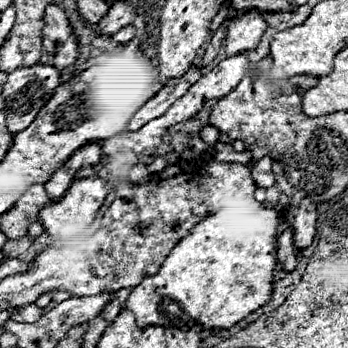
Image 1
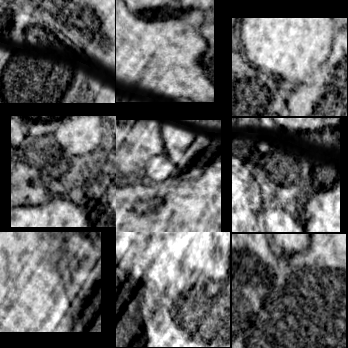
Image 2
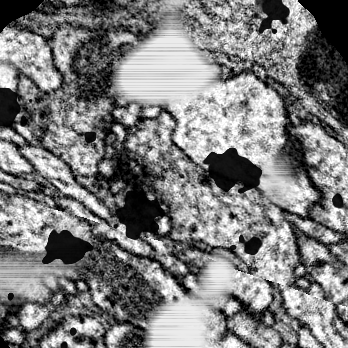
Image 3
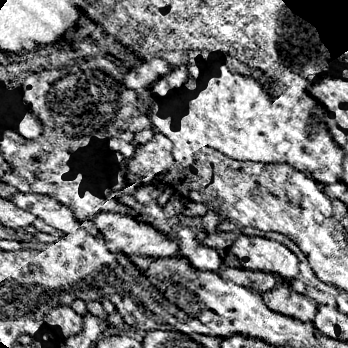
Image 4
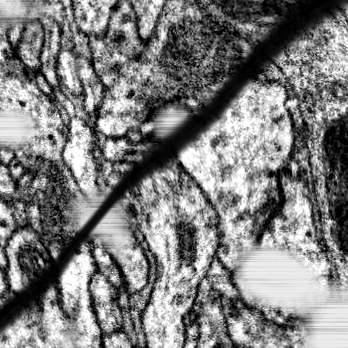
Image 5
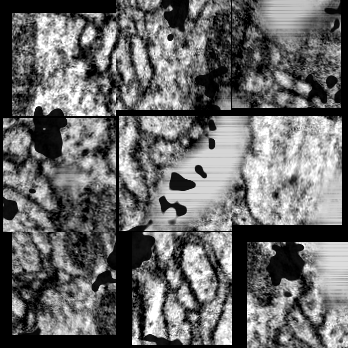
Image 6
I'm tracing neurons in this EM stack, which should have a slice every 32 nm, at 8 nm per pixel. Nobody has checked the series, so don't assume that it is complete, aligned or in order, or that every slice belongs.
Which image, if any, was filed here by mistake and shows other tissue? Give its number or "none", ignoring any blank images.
2

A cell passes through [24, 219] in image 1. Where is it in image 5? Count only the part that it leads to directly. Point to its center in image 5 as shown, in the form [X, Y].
[104, 296]

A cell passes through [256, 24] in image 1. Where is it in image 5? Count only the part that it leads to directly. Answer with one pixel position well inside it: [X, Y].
[67, 69]

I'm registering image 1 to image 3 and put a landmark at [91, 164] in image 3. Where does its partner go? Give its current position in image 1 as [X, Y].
[219, 120]

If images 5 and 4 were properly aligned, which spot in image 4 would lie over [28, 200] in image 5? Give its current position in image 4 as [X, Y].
[125, 314]

